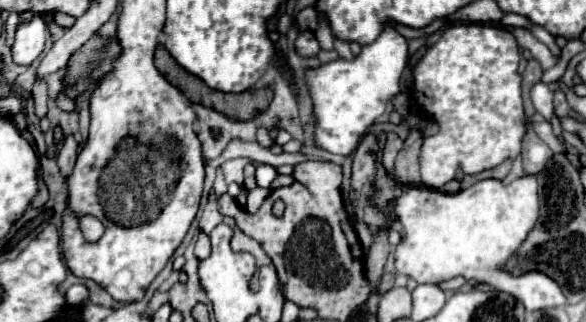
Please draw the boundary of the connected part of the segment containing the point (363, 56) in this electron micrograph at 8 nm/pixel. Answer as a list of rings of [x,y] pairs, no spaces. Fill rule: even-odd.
[[[385,27],[373,45],[363,47],[359,57],[351,61],[337,59],[333,63],[321,65],[315,71],[307,71],[307,83],[317,115],[317,147],[337,155],[345,155],[345,150],[353,150],[354,144],[357,146],[363,134],[378,119],[378,103],[389,101],[393,95],[397,95],[405,65],[407,39],[393,27]],[[373,93],[379,93],[379,101],[373,97]]]

